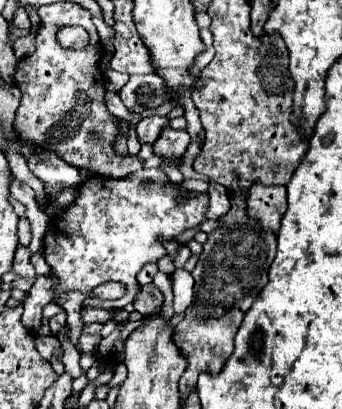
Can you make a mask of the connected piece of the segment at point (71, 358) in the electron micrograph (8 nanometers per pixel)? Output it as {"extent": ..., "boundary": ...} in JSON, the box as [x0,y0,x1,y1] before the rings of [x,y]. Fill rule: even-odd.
{"extent":[57,326,83,380],"boundary":[[[67,326],[61,330],[61,334],[59,334],[57,338],[59,338],[61,344],[63,344],[63,364],[65,364],[65,372],[71,374],[73,380],[77,380],[77,378],[83,374],[83,370],[81,370],[81,366],[79,366],[81,354],[73,348],[73,344],[69,344],[69,342],[65,340],[65,338],[67,338]]]}

